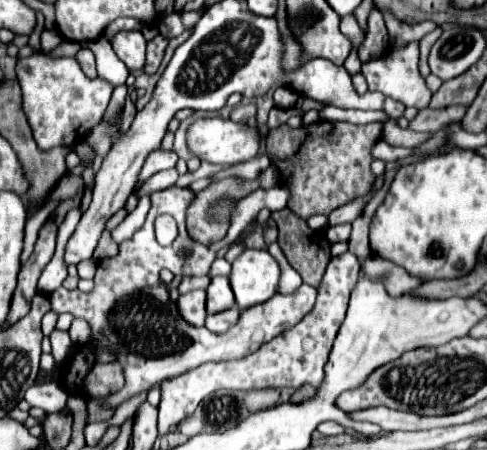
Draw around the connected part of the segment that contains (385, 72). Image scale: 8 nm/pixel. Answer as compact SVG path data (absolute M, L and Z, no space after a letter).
M412 42L400 50L388 50L382 58L362 64L362 74L366 76L368 90L378 90L394 100L404 102L406 106L416 106L420 110L420 108L426 108L430 102L432 94L426 88L426 82L418 72L418 44L416 42Z

